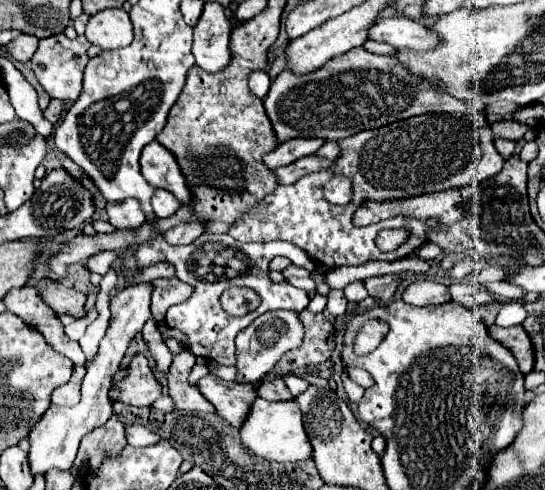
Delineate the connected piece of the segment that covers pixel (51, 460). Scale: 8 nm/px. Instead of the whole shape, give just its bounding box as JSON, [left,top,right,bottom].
[28,284,152,474]

